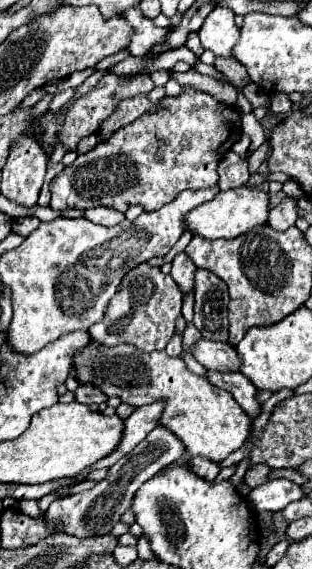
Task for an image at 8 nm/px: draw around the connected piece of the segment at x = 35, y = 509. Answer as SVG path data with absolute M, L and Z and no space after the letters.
M33 499L21 500L19 503L19 508L24 514L32 518L38 518L42 514L42 511L37 505L37 501Z

